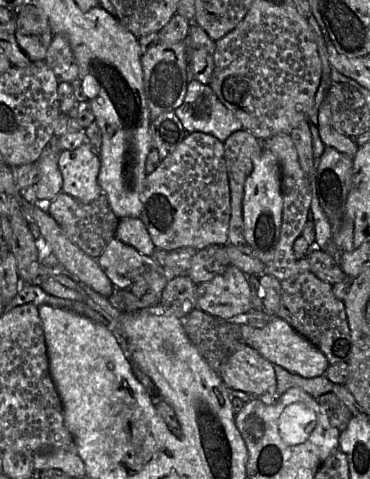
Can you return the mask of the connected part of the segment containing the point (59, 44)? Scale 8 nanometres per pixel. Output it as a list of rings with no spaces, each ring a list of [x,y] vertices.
[[[53,35],[45,63],[53,71],[58,82],[72,83],[79,77],[78,64],[68,40],[63,35]]]

